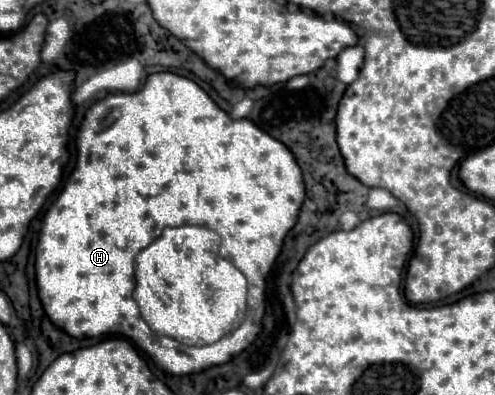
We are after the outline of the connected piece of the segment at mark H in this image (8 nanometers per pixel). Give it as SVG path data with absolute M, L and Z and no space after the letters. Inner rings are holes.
M152 73L148 75L144 87L136 93L108 93L104 99L96 101L84 115L80 129L76 133L76 169L74 173L66 179L56 203L50 207L50 211L44 217L44 225L40 229L40 237L38 237L38 247L36 247L36 283L38 283L38 297L40 303L46 311L46 315L50 317L50 321L60 327L62 331L66 331L72 337L78 335L106 335L106 333L114 333L114 335L122 335L128 337L128 329L130 329L130 341L136 343L144 353L148 353L160 369L172 373L172 375L188 375L188 373L198 373L202 369L208 369L212 365L222 365L226 361L230 361L234 355L238 355L240 351L244 351L260 333L262 329L262 317L264 317L264 289L266 289L266 275L272 269L272 263L276 261L276 255L280 253L280 243L284 241L284 235L292 229L292 223L296 223L296 215L300 211L300 203L304 201L304 183L302 183L302 175L300 175L300 167L298 163L292 159L292 153L288 151L288 147L284 147L280 141L272 139L266 131L260 131L260 127L256 127L252 121L248 119L228 119L228 115L218 109L218 105L192 81L186 77L180 77L176 73ZM180 225L206 225L208 229L216 231L222 239L222 255L226 259L230 259L248 279L248 317L236 331L228 333L226 337L222 337L220 341L212 343L212 345L204 345L204 347L184 347L180 343L176 343L174 339L168 339L168 343L156 343L158 335L154 335L146 325L144 319L138 313L138 305L132 299L134 293L134 257L148 247L148 243L152 243L152 239L160 237L160 231L164 227L180 227Z

